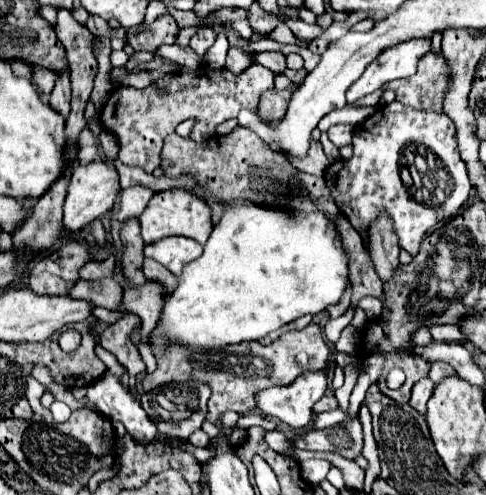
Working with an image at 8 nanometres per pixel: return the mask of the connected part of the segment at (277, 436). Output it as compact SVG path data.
M276 430L266 432L266 440L264 440L264 442L266 442L272 450L276 450L276 452L284 452L284 454L288 454L288 452L294 448L292 440L290 440L290 438L286 438L284 434L276 432Z

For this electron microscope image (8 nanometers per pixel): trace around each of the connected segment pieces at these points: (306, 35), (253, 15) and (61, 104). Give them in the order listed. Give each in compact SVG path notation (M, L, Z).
M286 18L284 22L286 22L286 26L294 32L294 36L298 36L300 40L306 40L306 42L310 42L310 40L314 40L318 34L322 34L322 28L320 28L318 24L310 26L310 24L306 24L306 22L302 22L302 20L294 20L294 18Z
M252 4L248 10L248 22L252 26L254 32L258 34L270 34L282 20L274 20L274 16L266 16L266 12L262 12L262 8L258 8L258 4Z
M68 68L58 72L54 90L48 98L48 104L54 106L64 118L68 116L68 112L70 112L70 70Z

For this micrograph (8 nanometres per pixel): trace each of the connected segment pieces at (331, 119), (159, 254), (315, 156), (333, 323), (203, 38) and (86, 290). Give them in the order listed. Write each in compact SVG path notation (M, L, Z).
M346 104L344 108L326 114L326 116L320 120L318 130L320 130L320 132L326 132L326 130L328 130L330 126L334 126L334 124L358 126L358 124L362 124L364 120L368 120L370 116L374 116L374 112L376 112L376 106L368 108L368 106L352 106L352 104Z
M162 238L158 242L144 246L144 256L154 258L166 266L174 276L180 276L184 264L202 256L202 246L190 238Z
M312 140L308 156L304 160L292 160L292 164L294 164L294 168L298 172L306 172L306 174L314 174L314 176L324 176L324 172L326 172L330 162L328 162L326 154L322 152L320 142Z
M350 308L344 316L340 316L340 318L336 318L336 320L328 320L328 322L326 322L326 326L324 326L324 336L326 336L326 340L328 340L330 344L336 344L336 342L338 342L340 332L350 324L352 316L354 316L354 312L352 312L352 308Z
M200 28L200 30L192 36L192 40L190 40L190 48L192 48L198 56L204 56L206 50L214 44L214 40L216 40L216 32L214 32L212 28Z
M80 278L72 286L68 296L70 298L84 298L84 300L94 302L94 306L116 310L118 304L122 302L122 288L114 278L100 278L100 280Z

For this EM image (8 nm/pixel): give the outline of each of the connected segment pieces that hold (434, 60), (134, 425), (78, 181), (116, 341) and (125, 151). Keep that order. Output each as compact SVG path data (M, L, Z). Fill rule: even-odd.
M428 52L420 60L414 76L384 84L384 90L388 88L396 92L396 98L402 104L418 110L442 112L442 92L446 90L446 62L442 60L442 54L436 56Z
M108 370L88 386L86 396L106 418L122 422L134 440L152 440L158 434L140 402L124 388L120 378Z
M92 160L86 166L78 164L72 172L68 196L64 202L64 226L70 228L72 232L78 232L92 220L102 218L106 212L112 210L118 192L120 192L120 182L118 182L118 172L114 166L110 166L102 160Z
M124 314L120 320L110 324L102 334L100 334L100 344L112 352L118 362L132 374L136 376L146 370L138 348L132 344L130 336L134 328L140 326L140 318L136 314Z
M252 64L242 74L234 74L226 68L222 70L212 70L206 66L200 66L198 70L182 68L178 74L166 76L144 90L136 90L132 86L116 88L110 94L106 106L102 108L100 122L102 128L116 134L120 144L118 158L122 160L122 164L140 166L146 172L154 172L160 166L160 150L164 138L172 134L180 122L192 118L196 124L192 126L190 138L194 142L204 142L206 136L214 134L214 128L220 122L236 118L240 110L256 112L260 94L266 88L274 88L272 80L274 80L272 70L260 64ZM160 86L166 88L164 96L158 94Z

